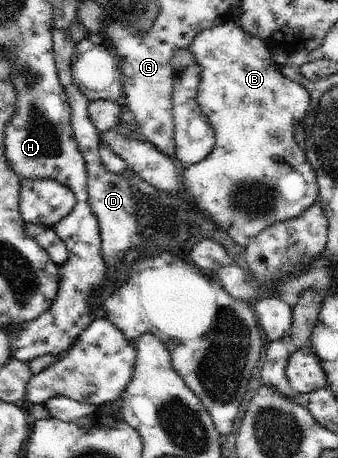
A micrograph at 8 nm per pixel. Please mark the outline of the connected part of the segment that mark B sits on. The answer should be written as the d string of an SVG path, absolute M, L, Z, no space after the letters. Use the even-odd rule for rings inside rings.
M232 20L224 21L222 24L214 26L214 28L200 32L200 36L196 36L196 38L192 40L189 49L190 52L194 54L194 58L196 58L196 62L198 62L201 68L196 102L200 104L200 110L202 110L208 117L208 120L210 120L216 138L214 148L208 155L208 158L204 158L202 162L184 169L183 183L184 186L186 186L186 190L190 193L192 202L196 202L195 210L204 214L206 219L213 222L216 228L228 234L236 244L246 248L248 242L250 242L252 238L256 238L264 228L268 228L268 226L272 226L272 224L284 222L292 217L300 216L302 212L306 212L306 210L319 199L314 167L308 162L305 149L294 140L295 127L306 115L306 109L309 107L311 96L306 88L286 78L282 74L281 68L278 68L278 65L272 62L272 49L265 42L262 42L260 38L256 38L256 36L252 36L252 34L248 34L248 32L244 32L242 28L238 28Z

